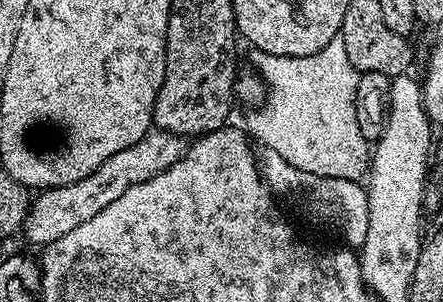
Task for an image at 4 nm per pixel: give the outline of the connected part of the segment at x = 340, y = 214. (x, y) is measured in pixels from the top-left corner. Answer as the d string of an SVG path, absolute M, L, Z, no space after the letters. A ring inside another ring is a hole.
M261 147L257 153L257 164L261 169L261 179L267 184L269 192L277 197L289 196L290 199L297 200L318 223L329 224L338 235L344 236L343 243L347 247L359 250L364 245L366 226L370 226L370 210L368 190L361 181L306 174L306 170L290 166L286 158L265 147Z

